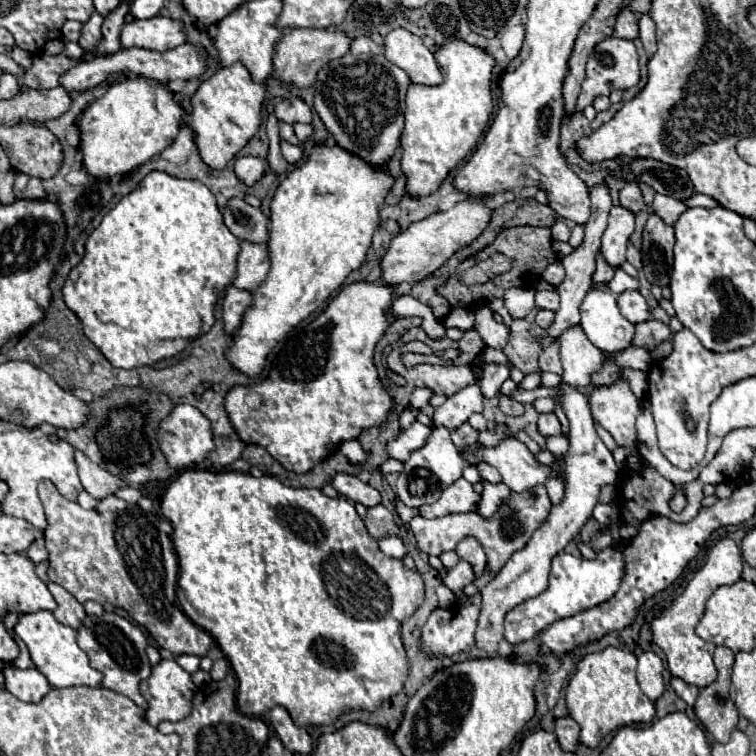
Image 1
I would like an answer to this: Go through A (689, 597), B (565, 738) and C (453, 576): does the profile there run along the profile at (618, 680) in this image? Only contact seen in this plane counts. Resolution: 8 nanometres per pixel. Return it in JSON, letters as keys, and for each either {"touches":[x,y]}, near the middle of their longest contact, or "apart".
{"A":"apart","B":{"touches":[577,724]},"C":"apart"}

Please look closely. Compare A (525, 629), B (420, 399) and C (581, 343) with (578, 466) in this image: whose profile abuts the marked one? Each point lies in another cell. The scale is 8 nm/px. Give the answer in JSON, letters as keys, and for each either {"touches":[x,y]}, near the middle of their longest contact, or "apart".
{"A":{"touches":[531,597]},"B":"apart","C":{"touches":[569,384]}}

